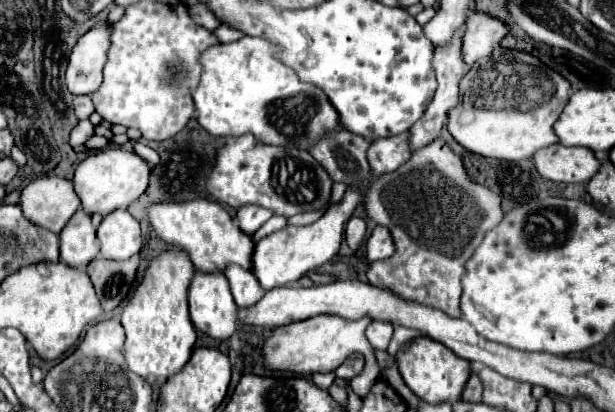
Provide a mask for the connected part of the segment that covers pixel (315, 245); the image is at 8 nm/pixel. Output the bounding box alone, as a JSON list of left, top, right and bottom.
[252,186,364,290]

